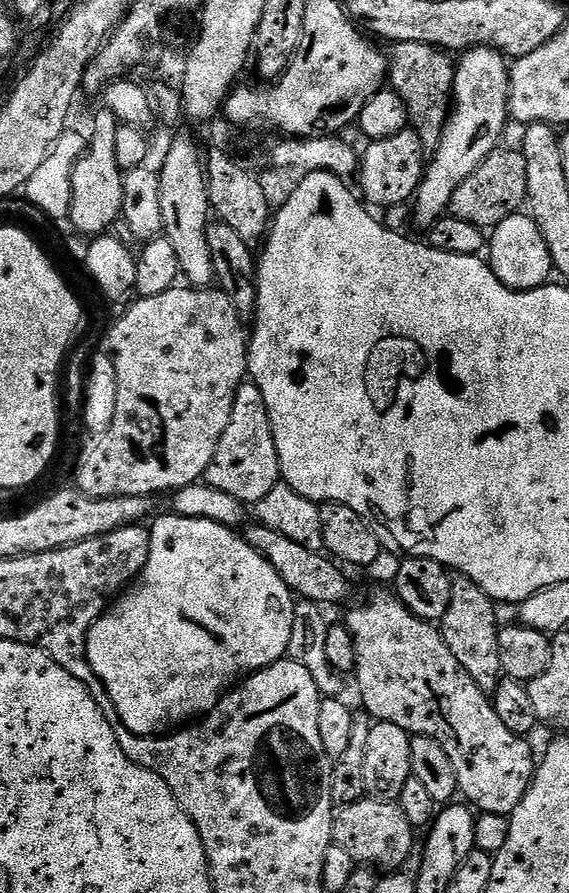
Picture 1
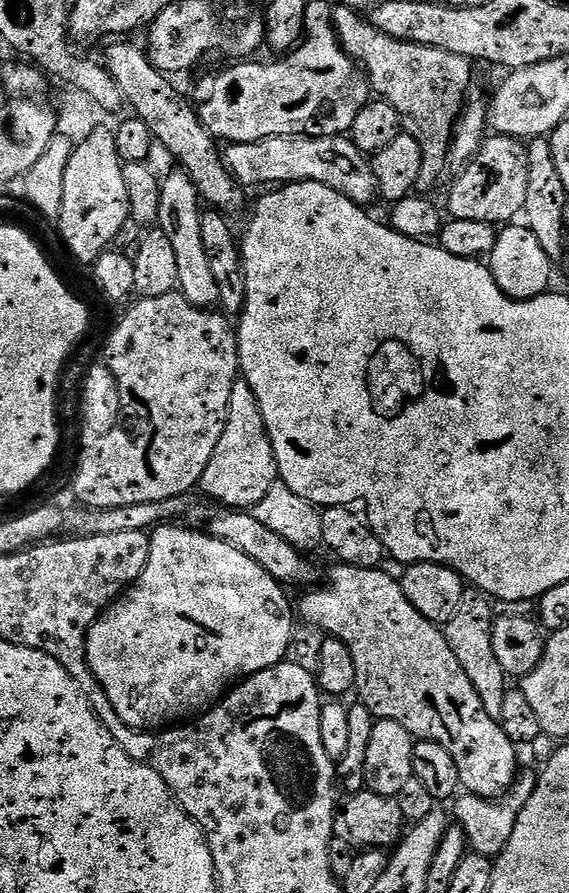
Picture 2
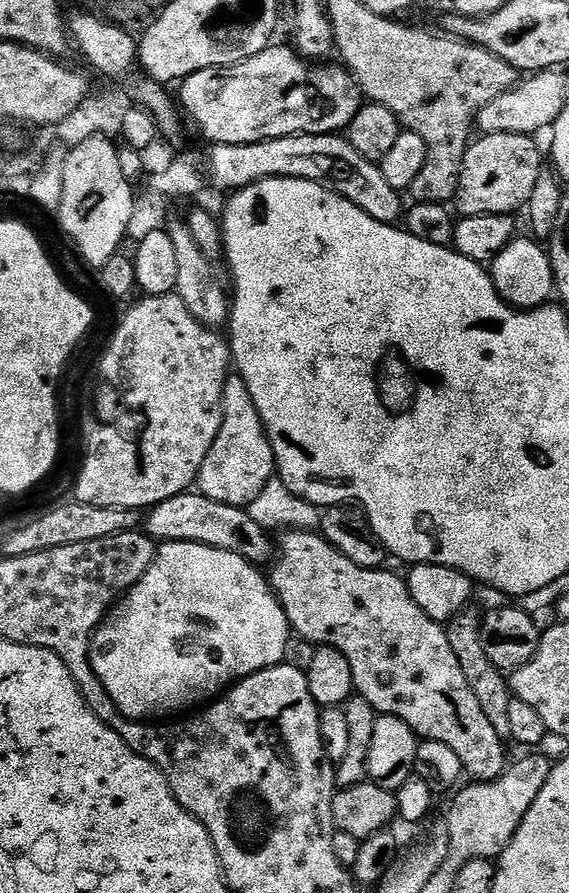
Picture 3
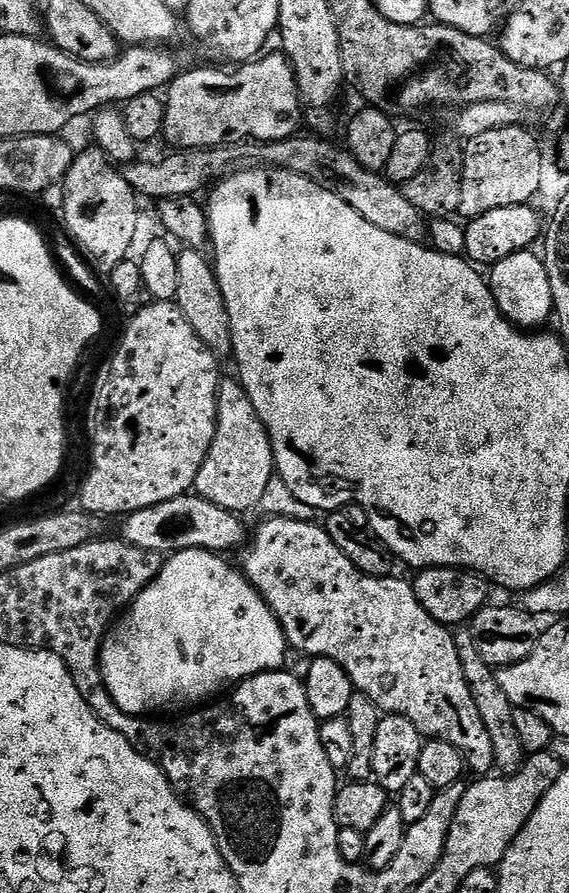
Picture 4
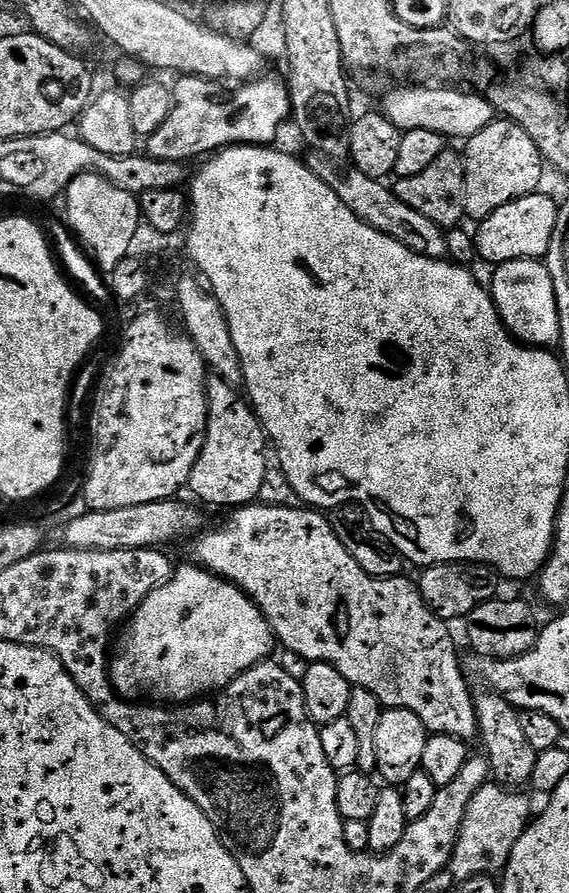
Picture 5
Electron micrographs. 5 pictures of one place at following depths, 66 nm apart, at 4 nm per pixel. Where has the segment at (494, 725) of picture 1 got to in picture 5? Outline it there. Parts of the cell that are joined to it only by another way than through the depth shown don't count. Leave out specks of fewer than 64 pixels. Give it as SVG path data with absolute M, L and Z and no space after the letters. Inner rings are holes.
M257 502L251 506L237 508L229 516L232 517L221 528L216 528L213 532L211 530L205 531L195 541L195 544L197 543L195 563L199 567L205 568L206 571L221 576L223 580L228 580L229 583L241 588L260 607L260 612L268 619L268 624L272 627L273 637L279 643L281 640L284 643L281 645L287 651L298 654L310 662L334 666L334 670L338 670L338 674L342 674L342 678L346 678L352 685L362 690L370 690L370 694L374 694L374 698L378 698L378 702L384 708L401 708L418 714L418 718L422 718L429 733L453 736L465 742L477 739L476 707L472 701L473 689L468 688L467 682L464 681L464 672L460 669L459 658L456 657L456 644L452 641L451 630L448 629L451 627L445 621L439 620L426 607L424 600L420 597L419 587L413 581L411 584L410 581L404 580L405 578L378 580L376 577L366 574L366 570L362 570L362 566L358 566L358 562L354 562L354 558L350 558L350 550L346 550L346 546L342 546L342 542L338 542L338 534L334 534L334 530L328 525L328 517L323 511L313 510L308 506L276 508Z

